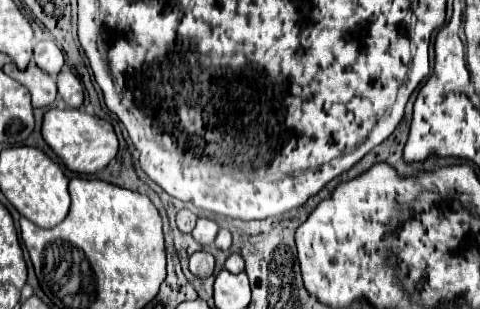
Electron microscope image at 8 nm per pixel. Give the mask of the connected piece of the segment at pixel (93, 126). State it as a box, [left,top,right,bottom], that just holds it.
[41,109,119,173]

